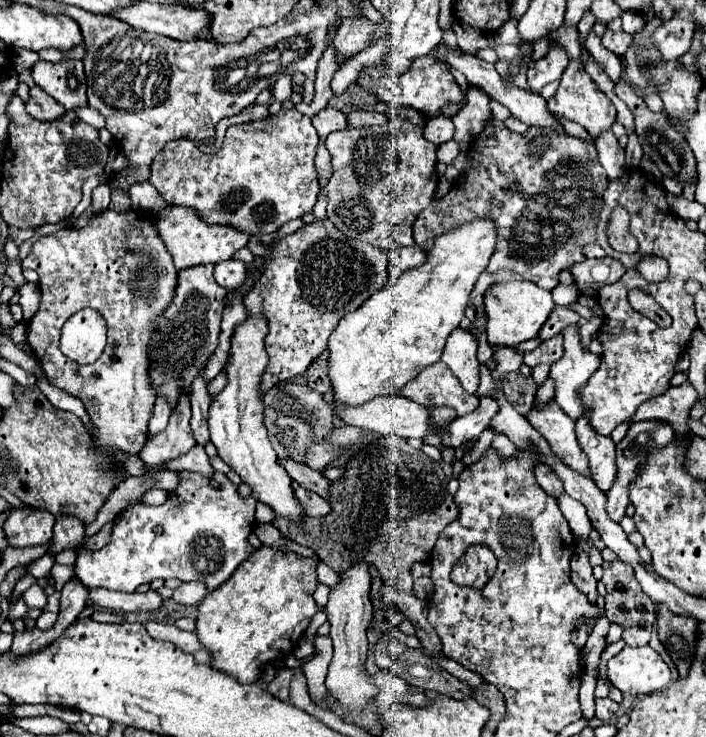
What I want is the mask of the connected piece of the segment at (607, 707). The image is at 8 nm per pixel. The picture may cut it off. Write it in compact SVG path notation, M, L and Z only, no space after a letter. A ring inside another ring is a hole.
M605 697L605 699L595 699L595 705L597 705L595 717L601 719L601 721L609 721L609 719L613 719L615 713L619 711L619 703L611 701L609 697Z

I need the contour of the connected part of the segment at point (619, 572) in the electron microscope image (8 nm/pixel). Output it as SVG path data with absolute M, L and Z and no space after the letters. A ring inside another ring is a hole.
M619 559L605 563L603 561L603 583L607 589L605 595L605 615L609 619L609 623L617 623L623 627L623 635L621 639L625 641L625 645L629 647L643 647L649 643L651 637L651 629L653 629L653 621L655 621L655 603L643 595L631 567Z

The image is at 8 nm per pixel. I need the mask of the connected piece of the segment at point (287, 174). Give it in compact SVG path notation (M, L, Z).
M281 109L277 115L269 115L259 121L245 121L227 129L223 147L215 155L201 153L191 139L179 139L167 143L151 163L149 181L157 187L169 205L183 205L195 209L207 223L231 225L247 235L275 233L281 225L295 217L309 213L317 201L319 181L315 171L319 135L311 125L311 119L293 109Z

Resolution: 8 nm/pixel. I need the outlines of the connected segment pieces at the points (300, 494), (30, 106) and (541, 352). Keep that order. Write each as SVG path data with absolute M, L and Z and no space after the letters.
M297 487L295 489L295 499L301 503L303 507L303 513L307 517L323 517L327 515L327 501L303 487Z
M31 87L29 91L29 101L27 101L27 113L39 121L53 121L65 115L65 107L59 105L55 99L51 99L41 87Z
M555 335L547 341L543 341L537 349L533 349L531 353L525 355L525 365L533 367L537 363L547 363L547 365L553 365L555 361L559 361L563 355L563 335Z

